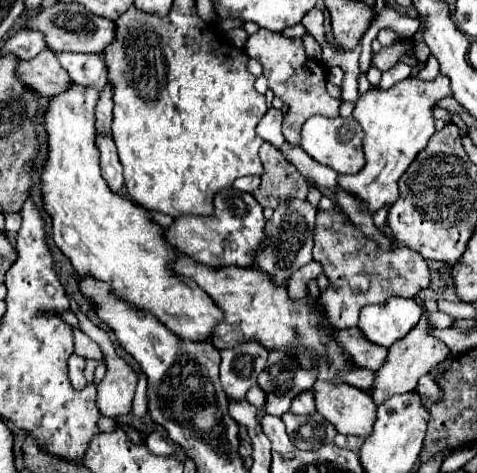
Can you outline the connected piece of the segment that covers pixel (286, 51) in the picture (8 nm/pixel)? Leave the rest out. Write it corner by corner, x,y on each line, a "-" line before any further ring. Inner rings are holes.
259,29
251,35
245,43
245,51
249,57
257,59
263,65
263,75
267,77
269,89
287,105
287,113
283,119
283,135
287,143
301,145
301,127
313,115
323,117
337,117
339,115
339,101
333,99
325,85
327,85
327,67
325,63
313,61
307,57
301,39
289,39
281,33
273,33
267,29

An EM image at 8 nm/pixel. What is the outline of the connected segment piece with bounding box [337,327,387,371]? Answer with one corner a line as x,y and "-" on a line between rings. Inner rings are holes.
359,327
339,329
337,339
343,343
343,347
347,347
347,353
351,359
355,359
355,363
359,363
359,367
377,371
387,361
387,349
371,343
365,335
361,335

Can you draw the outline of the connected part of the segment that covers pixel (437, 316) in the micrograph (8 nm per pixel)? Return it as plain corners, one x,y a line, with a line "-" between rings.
429,313
429,325
431,327
437,327
437,329
445,329
445,327
451,327
455,323
455,317
447,315
447,313

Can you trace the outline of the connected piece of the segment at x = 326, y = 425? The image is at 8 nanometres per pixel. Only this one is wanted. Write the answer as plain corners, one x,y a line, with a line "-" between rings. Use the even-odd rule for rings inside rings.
317,411
309,415
285,413
283,423
287,425
287,431
299,449
319,449
325,443
333,443
337,435
335,427

